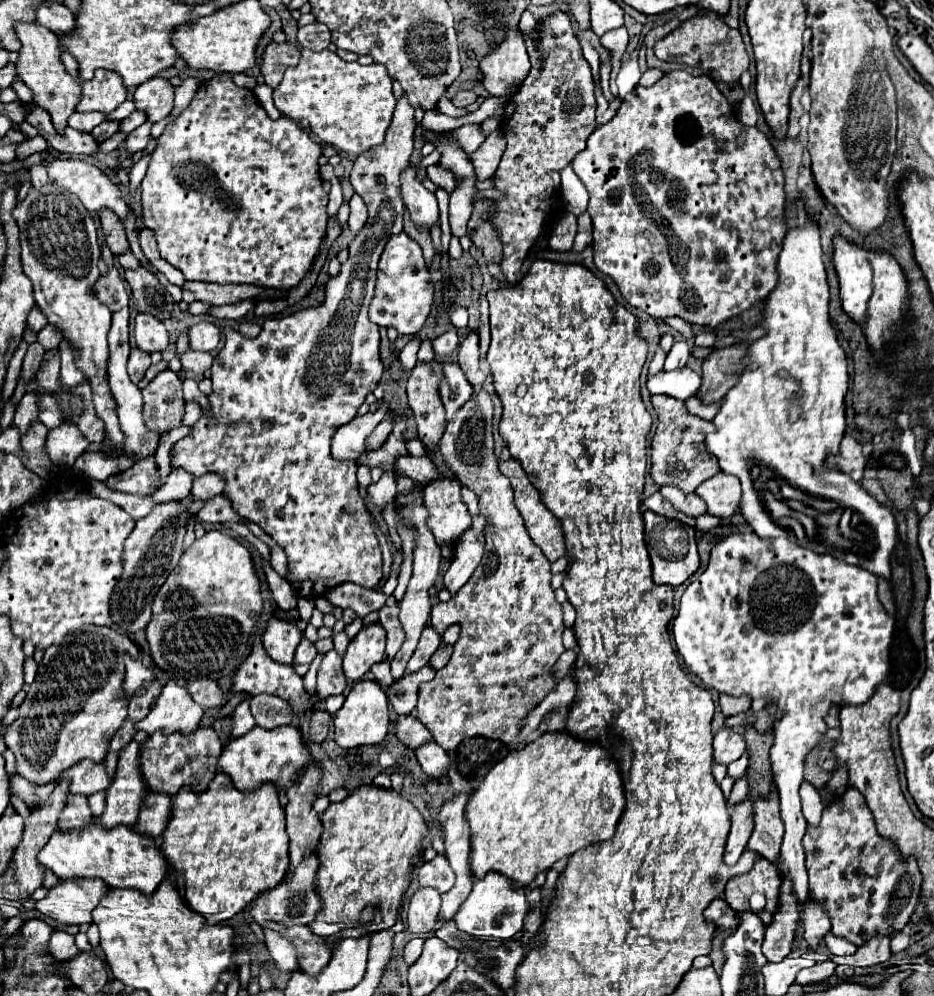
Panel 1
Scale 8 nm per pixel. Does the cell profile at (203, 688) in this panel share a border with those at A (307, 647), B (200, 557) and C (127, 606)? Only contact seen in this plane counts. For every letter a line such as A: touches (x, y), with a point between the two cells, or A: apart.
A: apart
B: touches (204, 678)
C: apart

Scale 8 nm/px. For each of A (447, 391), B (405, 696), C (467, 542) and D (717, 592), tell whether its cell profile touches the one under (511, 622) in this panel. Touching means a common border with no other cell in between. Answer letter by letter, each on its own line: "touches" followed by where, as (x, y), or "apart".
A: touches (461, 406)
B: touches (419, 688)
C: touches (481, 558)
D: apart

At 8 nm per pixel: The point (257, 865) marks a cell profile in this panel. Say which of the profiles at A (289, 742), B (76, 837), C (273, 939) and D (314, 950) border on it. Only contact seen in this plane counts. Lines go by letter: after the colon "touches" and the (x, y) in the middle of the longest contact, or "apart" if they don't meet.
A: touches (252, 789)
B: touches (165, 858)
C: apart
D: touches (261, 893)

